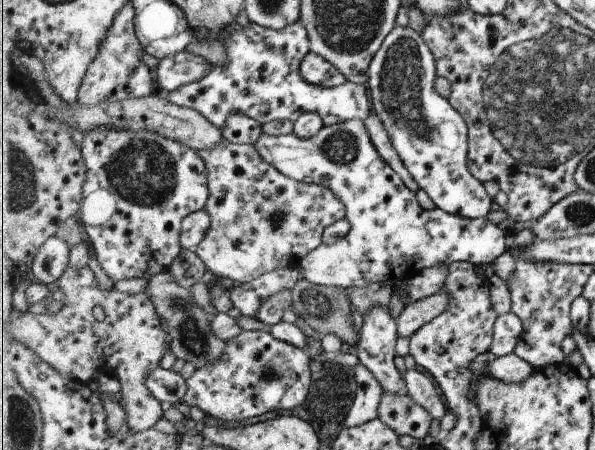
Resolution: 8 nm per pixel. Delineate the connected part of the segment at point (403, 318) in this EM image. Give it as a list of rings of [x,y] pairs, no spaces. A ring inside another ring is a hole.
[[[441,291],[421,301],[411,300],[396,318],[398,337],[411,337],[417,330],[448,311],[450,304],[451,294],[448,291]]]

